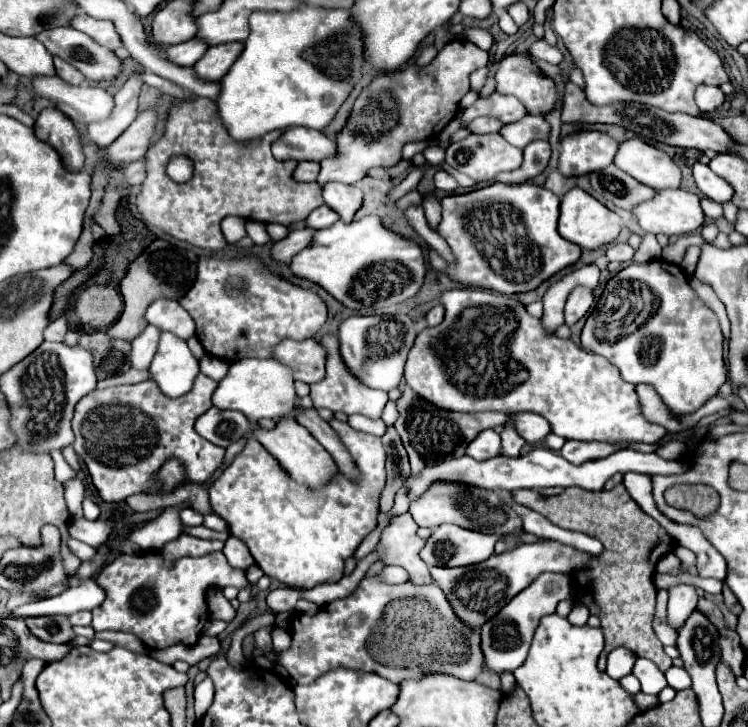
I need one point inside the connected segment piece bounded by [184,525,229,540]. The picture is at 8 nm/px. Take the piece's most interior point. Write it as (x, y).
(202, 531)

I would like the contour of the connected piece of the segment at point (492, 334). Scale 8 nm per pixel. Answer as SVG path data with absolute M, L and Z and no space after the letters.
M447 290L441 294L445 318L435 328L425 328L415 340L405 364L405 382L427 398L431 404L455 412L535 412L551 424L551 432L567 440L601 440L601 442L659 442L667 430L647 422L641 414L635 386L625 382L619 370L603 356L577 348L571 340L561 340L543 332L541 322L527 314L525 306L511 298L483 290Z

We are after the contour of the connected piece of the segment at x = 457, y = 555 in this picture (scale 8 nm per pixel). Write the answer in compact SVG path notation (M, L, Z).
M455 524L439 526L429 536L421 558L427 566L469 566L487 560L493 554L499 536L465 530Z

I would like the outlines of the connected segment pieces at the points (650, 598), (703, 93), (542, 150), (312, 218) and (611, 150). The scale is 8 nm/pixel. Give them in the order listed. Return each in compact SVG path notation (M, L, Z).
M619 484L613 490L587 492L583 488L565 488L557 496L541 496L535 490L513 490L513 500L529 510L543 514L549 522L567 528L579 530L587 536L601 540L603 552L593 556L585 568L571 572L571 586L575 602L581 602L589 608L591 614L597 614L605 634L605 648L599 656L599 670L605 670L605 656L617 648L625 646L635 656L647 658L657 664L659 670L671 666L671 658L665 654L663 644L657 640L651 622L655 612L655 564L659 556L673 550L673 538L647 516L627 494L625 486Z
M699 84L695 88L695 104L701 108L701 112L713 112L725 102L725 94L719 86L707 86Z
M541 140L541 142L525 146L523 154L525 154L525 160L517 170L503 172L495 180L497 182L525 182L525 180L535 178L537 174L541 174L545 170L549 156L551 156L551 146L549 146L549 142Z
M319 206L305 218L305 226L311 228L311 230L321 230L321 228L327 228L327 226L335 224L337 220L339 220L339 216L331 208Z
M579 132L559 144L557 170L563 176L585 176L607 168L613 162L619 142L601 132Z

